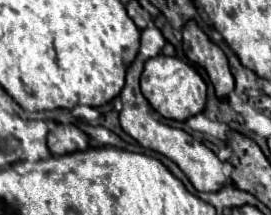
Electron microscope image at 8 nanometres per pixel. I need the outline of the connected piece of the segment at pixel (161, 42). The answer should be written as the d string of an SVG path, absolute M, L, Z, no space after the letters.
M147 26L143 32L141 32L141 48L139 48L139 54L137 58L133 60L133 64L129 66L127 70L127 82L125 82L125 88L121 90L121 102L123 102L123 110L119 114L119 122L121 122L121 128L131 136L135 138L143 148L149 148L149 150L155 150L167 158L171 158L183 172L185 176L191 180L191 184L195 186L195 190L199 192L215 192L219 190L225 182L227 182L227 176L223 172L223 162L197 138L193 138L191 134L187 134L185 130L181 128L173 128L173 126L167 126L163 124L151 110L149 102L145 100L145 96L141 94L139 90L139 76L143 72L143 66L149 58L155 58L161 54L161 48L165 46L165 38L161 36L161 32L155 28L155 26Z

